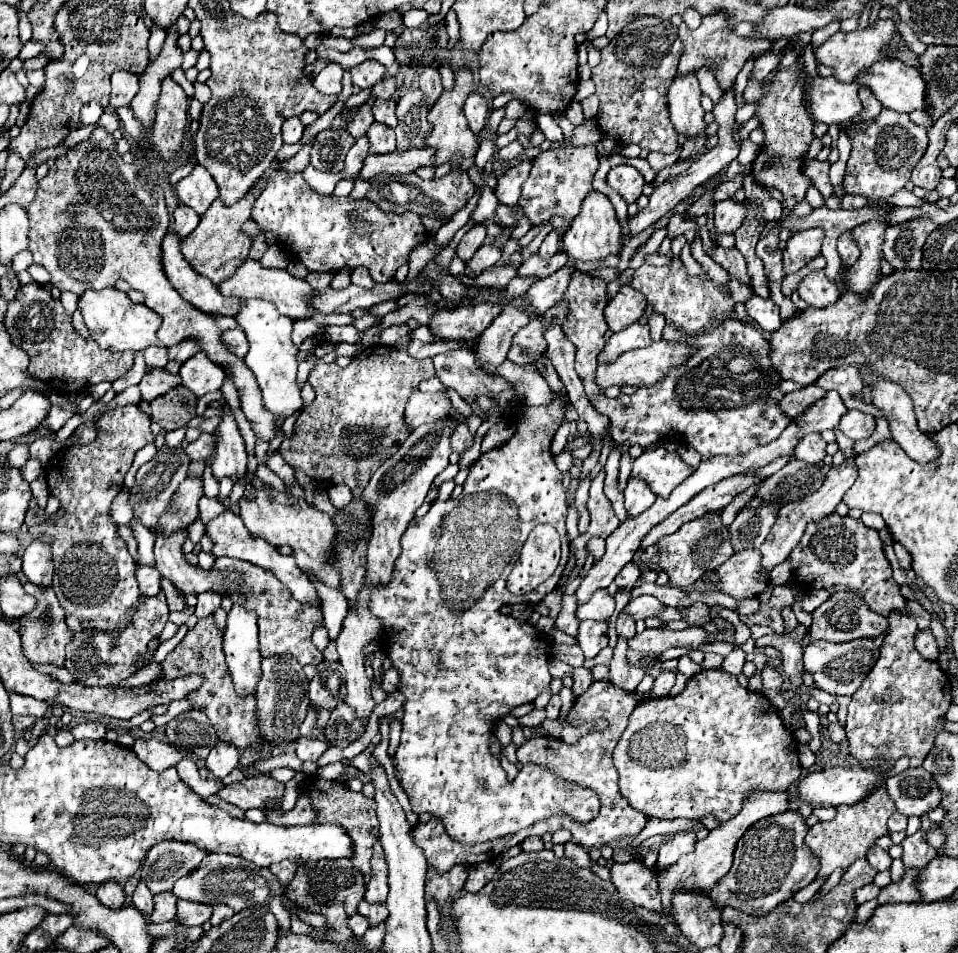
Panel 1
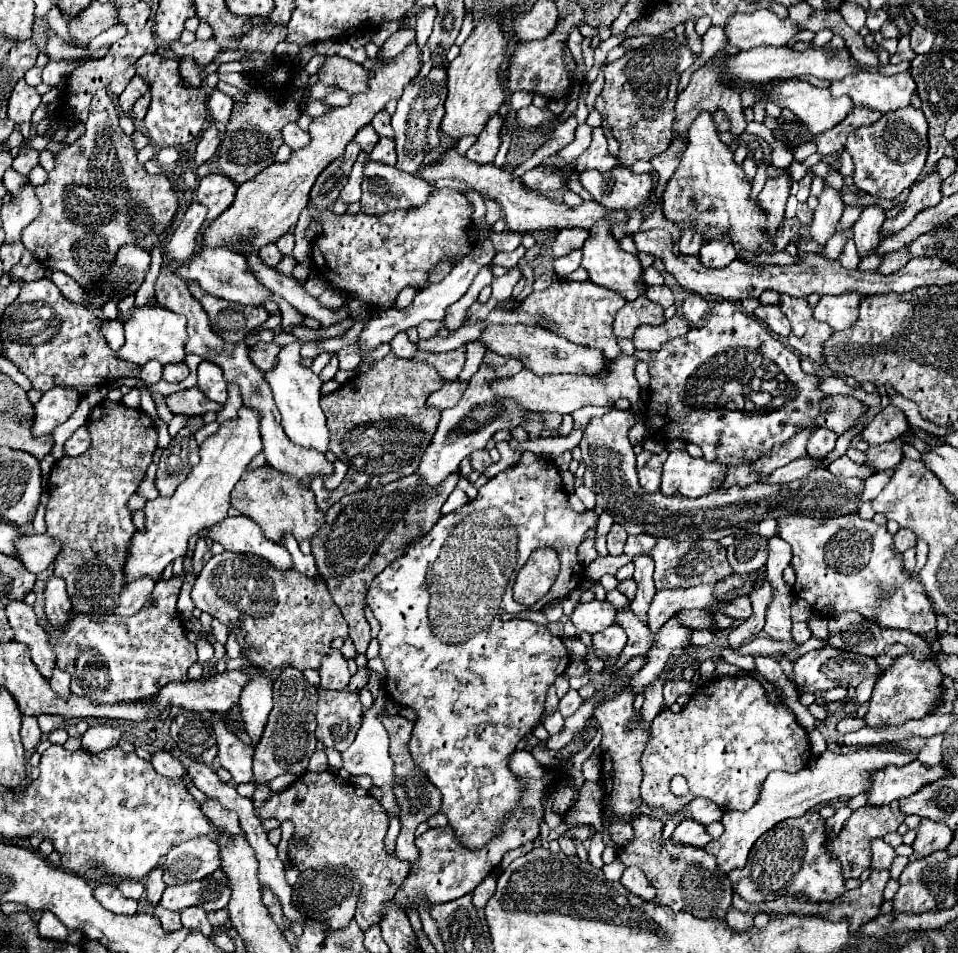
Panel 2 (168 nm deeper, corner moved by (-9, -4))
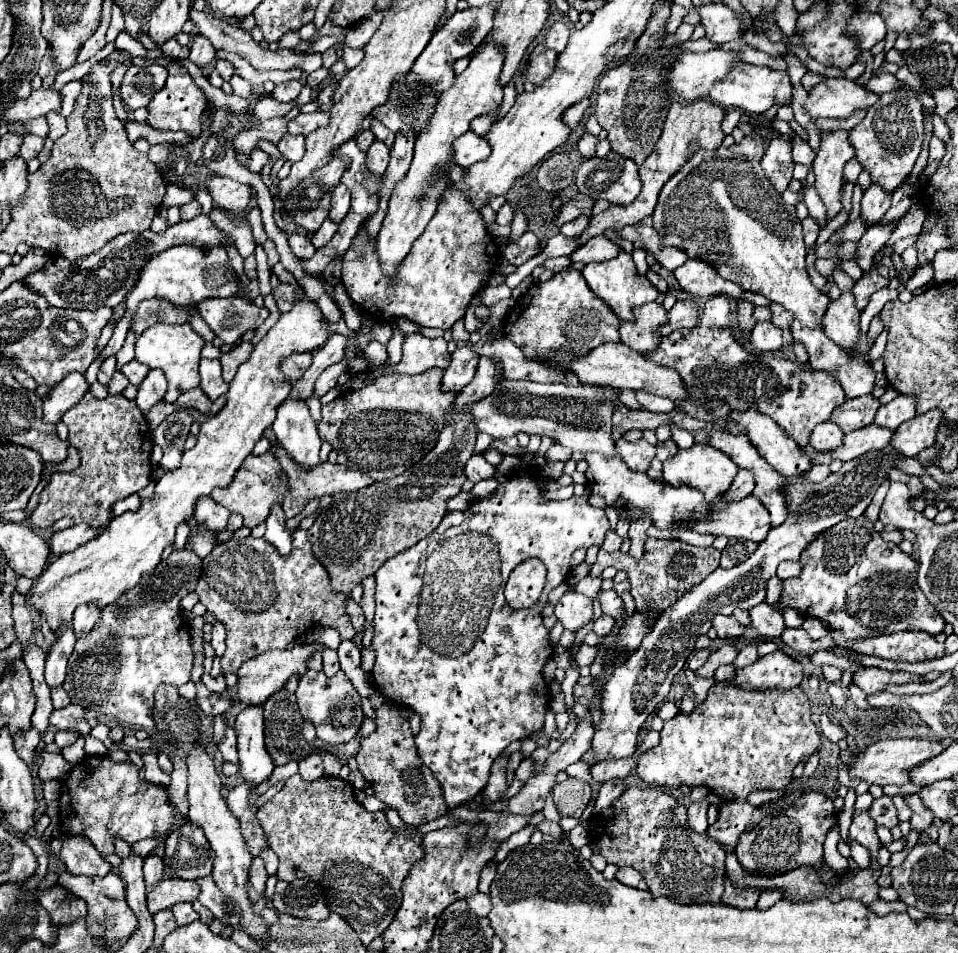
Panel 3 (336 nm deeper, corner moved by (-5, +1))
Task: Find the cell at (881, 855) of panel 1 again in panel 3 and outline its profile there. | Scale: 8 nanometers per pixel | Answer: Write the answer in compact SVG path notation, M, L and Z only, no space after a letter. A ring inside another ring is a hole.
M867 812L853 818L853 824L849 828L849 838L857 840L859 844L863 844L871 852L871 868L879 870L881 866L877 862L877 854L881 850L881 842L879 842L879 838L875 834L875 822L871 822Z

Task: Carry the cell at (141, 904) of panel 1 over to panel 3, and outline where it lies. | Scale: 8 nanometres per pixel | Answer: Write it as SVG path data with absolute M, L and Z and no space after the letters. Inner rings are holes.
M151 854L153 858L145 858L145 866L143 866L143 872L145 872L145 884L149 888L157 886L161 880L163 880L163 860L155 854Z

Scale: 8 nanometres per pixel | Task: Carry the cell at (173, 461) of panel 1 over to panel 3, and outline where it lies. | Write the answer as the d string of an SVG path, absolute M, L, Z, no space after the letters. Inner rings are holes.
M179 410L175 414L169 414L155 430L153 430L153 440L163 448L163 458L161 458L161 470L171 472L179 466L181 456L183 456L183 444L189 436L189 426L193 418L189 412Z

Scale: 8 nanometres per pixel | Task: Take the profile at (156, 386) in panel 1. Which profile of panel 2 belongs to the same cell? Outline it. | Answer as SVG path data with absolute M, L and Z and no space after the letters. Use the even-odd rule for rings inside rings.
M197 387L169 395L167 397L167 405L169 405L169 409L175 415L177 413L183 413L183 415L201 415L205 411L215 411L217 413L223 407L223 405L213 403L211 399L207 399L205 393L201 389L197 389Z

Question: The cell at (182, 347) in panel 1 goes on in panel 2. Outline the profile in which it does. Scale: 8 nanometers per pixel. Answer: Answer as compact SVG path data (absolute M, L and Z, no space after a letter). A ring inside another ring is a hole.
M181 363L181 365L165 365L163 367L163 379L167 381L167 383L179 383L179 381L183 381L185 377L189 375L189 367L185 365L185 363Z

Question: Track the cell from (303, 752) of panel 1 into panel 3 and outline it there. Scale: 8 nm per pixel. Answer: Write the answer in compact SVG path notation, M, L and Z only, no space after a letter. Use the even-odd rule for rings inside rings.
M309 754L307 758L303 758L303 760L299 762L299 774L301 774L303 780L307 780L307 782L323 776L323 760L319 758L319 754Z

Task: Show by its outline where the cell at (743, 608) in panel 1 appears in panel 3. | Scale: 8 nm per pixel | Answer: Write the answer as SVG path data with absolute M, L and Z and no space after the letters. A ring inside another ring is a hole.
M761 602L753 608L749 608L747 612L751 616L751 624L757 628L757 632L763 638L779 638L779 634L785 628L783 616L779 610L773 610L767 602Z

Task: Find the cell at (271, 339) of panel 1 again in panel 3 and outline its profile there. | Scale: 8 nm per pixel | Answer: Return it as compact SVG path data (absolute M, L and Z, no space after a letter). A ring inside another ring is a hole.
M303 398L283 400L277 406L277 418L271 428L287 454L291 454L299 466L315 466L321 462L321 438L317 434L317 422L311 418Z

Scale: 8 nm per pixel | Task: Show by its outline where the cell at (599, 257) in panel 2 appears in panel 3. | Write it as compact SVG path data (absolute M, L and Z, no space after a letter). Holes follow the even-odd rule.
M621 250L621 252L619 252L615 258L611 258L611 260L585 264L583 276L585 276L589 288L591 288L599 298L603 298L603 300L613 308L613 312L615 312L621 320L633 320L631 308L633 308L633 306L647 304L647 302L655 302L655 298L657 298L657 294L659 294L657 288L655 288L645 276L641 276L641 274L637 272L631 254L625 252L625 250Z

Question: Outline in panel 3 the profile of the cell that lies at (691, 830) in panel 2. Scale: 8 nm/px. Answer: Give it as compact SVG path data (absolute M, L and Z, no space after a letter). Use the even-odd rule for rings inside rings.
M701 800L701 802L691 802L689 808L687 808L687 816L689 816L689 828L697 834L703 834L707 830L707 806L709 802L707 800Z

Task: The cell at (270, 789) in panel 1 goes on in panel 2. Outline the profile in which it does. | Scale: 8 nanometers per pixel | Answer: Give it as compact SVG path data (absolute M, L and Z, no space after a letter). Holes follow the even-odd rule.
M329 771L303 773L289 789L273 793L265 801L265 805L257 811L257 815L259 815L259 819L277 819L279 823L289 819L293 823L295 839L293 839L293 845L289 843L289 861L299 871L319 869L325 865L343 865L355 873L355 879L361 885L355 921L359 923L361 931L367 931L367 927L371 927L371 923L379 923L379 915L383 915L383 903L387 903L387 899L393 899L399 885L409 875L409 863L401 861L395 855L389 855L385 849L385 835L387 835L387 827L389 827L389 817L383 811L381 803L377 799L373 799L371 795L357 797L351 781L345 781L339 775L333 775Z

